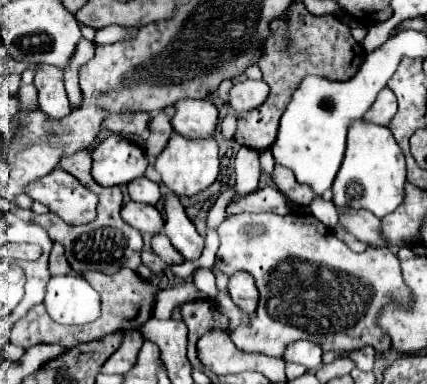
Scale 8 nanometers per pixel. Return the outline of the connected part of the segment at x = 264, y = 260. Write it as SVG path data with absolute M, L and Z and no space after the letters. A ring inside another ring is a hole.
M235 214L227 216L219 224L221 246L215 256L215 268L225 276L233 276L243 270L255 278L255 284L261 292L257 312L251 320L251 328L241 328L231 334L233 344L243 352L261 352L267 356L281 356L281 346L287 346L291 340L311 340L323 350L335 352L353 352L363 346L373 346L377 352L391 348L391 338L381 332L375 324L377 314L389 302L399 302L403 306L411 304L411 292L405 288L399 274L399 260L391 248L369 248L361 254L349 250L329 228L325 228L311 214ZM261 224L267 226L267 232L259 238L247 238L245 226Z

